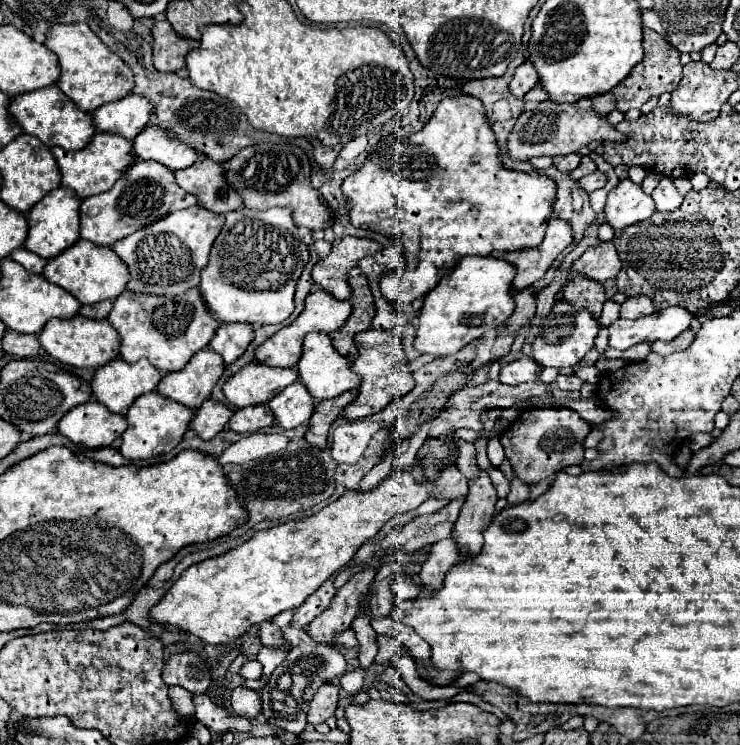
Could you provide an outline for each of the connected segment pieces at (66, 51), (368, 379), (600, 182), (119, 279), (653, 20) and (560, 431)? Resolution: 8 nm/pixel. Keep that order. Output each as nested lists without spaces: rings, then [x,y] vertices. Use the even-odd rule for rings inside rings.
[[[71,23],[71,25],[53,25],[47,33],[45,45],[59,57],[61,77],[57,87],[73,99],[73,103],[91,113],[97,107],[119,101],[127,97],[133,89],[133,73],[131,69],[89,29],[87,23]]]
[[[377,329],[363,331],[357,335],[357,343],[359,343],[359,355],[353,361],[353,369],[361,377],[361,387],[359,387],[357,399],[351,405],[347,405],[343,411],[349,421],[379,413],[393,397],[401,397],[415,387],[413,375],[407,367],[409,361],[407,361],[403,343],[393,341],[391,331],[377,331]]]
[[[595,171],[595,173],[585,175],[585,177],[579,179],[579,185],[581,185],[587,193],[593,193],[593,191],[605,187],[605,183],[607,183],[607,175],[601,173],[601,171]]]
[[[79,239],[73,247],[63,251],[55,259],[47,261],[43,277],[49,283],[55,283],[55,285],[63,287],[65,291],[69,291],[81,305],[93,305],[93,303],[99,303],[105,299],[119,297],[125,291],[127,281],[131,279],[127,265],[119,259],[119,255],[111,247],[95,245],[95,243],[83,241],[83,239]]]
[[[643,11],[643,25],[657,31],[663,39],[667,39],[667,29],[661,23],[661,17],[655,11]]]
[[[525,409],[519,417],[503,431],[501,445],[505,455],[519,477],[527,485],[537,485],[541,479],[555,475],[567,465],[583,463],[583,439],[591,431],[579,413],[571,409]]]

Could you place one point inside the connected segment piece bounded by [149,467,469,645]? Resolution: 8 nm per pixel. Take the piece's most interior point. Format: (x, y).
(219, 599)

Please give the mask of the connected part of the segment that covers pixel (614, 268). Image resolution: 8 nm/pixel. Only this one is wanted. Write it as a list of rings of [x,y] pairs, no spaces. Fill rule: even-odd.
[[[599,243],[595,247],[589,247],[573,265],[573,273],[581,273],[585,279],[593,279],[599,283],[605,283],[609,279],[615,279],[621,269],[621,261],[617,257],[615,245],[609,243]]]

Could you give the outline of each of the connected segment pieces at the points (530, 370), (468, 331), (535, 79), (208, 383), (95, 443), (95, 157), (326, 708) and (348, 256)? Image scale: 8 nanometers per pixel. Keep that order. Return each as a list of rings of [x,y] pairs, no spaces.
[[[517,357],[503,363],[499,381],[505,385],[521,385],[537,379],[537,363],[531,357]]]
[[[463,257],[425,297],[425,305],[419,313],[415,349],[419,353],[451,355],[483,337],[487,331],[503,327],[515,309],[511,293],[513,279],[515,267],[503,259]]]
[[[525,61],[523,65],[517,67],[515,77],[513,77],[513,81],[511,81],[509,87],[511,87],[511,93],[513,93],[515,97],[523,99],[523,97],[527,95],[527,91],[531,91],[537,83],[539,83],[539,73],[535,71],[533,63]]]
[[[203,349],[199,355],[193,355],[191,363],[183,371],[167,373],[157,391],[189,409],[199,409],[201,403],[211,397],[211,391],[223,371],[223,357],[211,349]]]
[[[99,401],[73,407],[59,421],[59,433],[87,449],[109,447],[127,429],[125,415],[111,413]]]
[[[97,133],[91,139],[91,143],[81,151],[71,153],[63,147],[55,147],[51,151],[57,159],[57,165],[61,167],[61,185],[73,189],[81,199],[109,191],[115,185],[115,181],[135,163],[133,141],[121,139],[119,135],[111,135],[111,133]]]
[[[323,683],[309,703],[307,723],[317,725],[317,723],[325,723],[329,717],[333,717],[335,709],[337,709],[337,699],[339,699],[339,687],[333,683]]]
[[[343,237],[341,241],[333,243],[331,253],[313,267],[313,281],[319,283],[333,297],[349,299],[349,269],[357,267],[363,257],[375,255],[377,251],[381,251],[381,245],[373,239]]]

